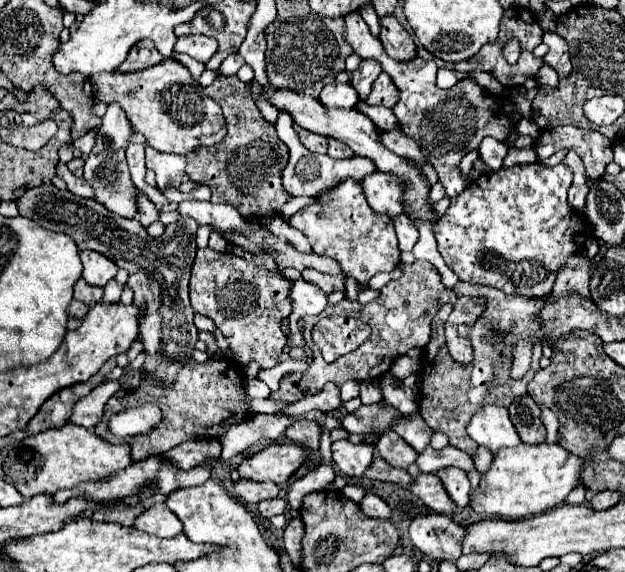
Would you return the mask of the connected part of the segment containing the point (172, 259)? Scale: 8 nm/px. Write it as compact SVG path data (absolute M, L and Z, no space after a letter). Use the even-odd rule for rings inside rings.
M54 184L38 186L38 188L24 192L22 198L18 198L18 210L22 216L28 216L30 220L38 222L42 228L68 234L80 250L100 252L100 254L108 256L110 260L114 260L118 268L128 270L126 286L130 286L134 292L134 306L138 306L144 312L140 316L140 338L142 338L144 354L146 354L144 372L152 374L160 386L170 388L174 384L176 376L180 374L180 368L184 368L184 364L188 364L188 360L192 358L192 354L196 350L194 346L198 342L198 328L192 322L194 310L190 306L190 296L188 296L190 268L192 268L192 260L194 260L196 250L198 250L198 246L196 246L196 228L198 228L196 220L184 216L182 220L166 226L166 230L160 238L152 238L138 220L128 220L128 218L116 216L116 214L108 212L94 198L76 196L70 190L56 188Z

